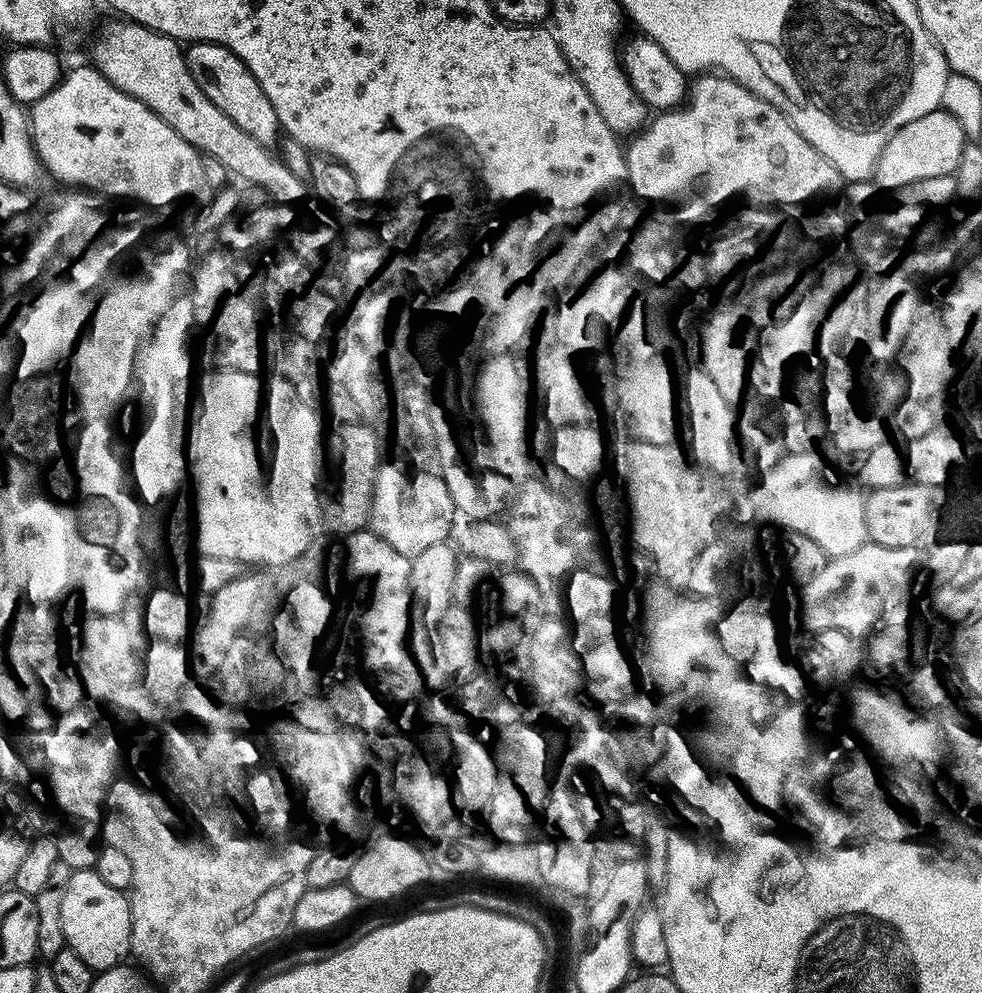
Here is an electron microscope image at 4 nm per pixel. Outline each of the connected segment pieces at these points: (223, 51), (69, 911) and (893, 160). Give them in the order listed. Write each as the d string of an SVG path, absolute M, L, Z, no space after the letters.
M192 42L187 45L184 57L190 74L194 74L194 82L202 86L202 94L230 118L230 122L237 124L241 130L246 130L250 138L255 138L266 146L277 143L278 133L281 131L278 114L274 114L274 106L270 106L270 98L262 94L262 86L250 74L250 70L232 53L230 49L221 44L201 44Z
M81 868L73 871L70 882L66 882L66 890L62 894L62 934L64 935L64 943L67 948L74 950L74 954L78 954L78 958L82 958L82 962L86 962L86 966L92 968L93 973L105 972L108 968L123 965L127 961L124 959L129 959L132 950L132 919L130 918L128 901L129 897L125 893L114 890L107 882L102 882L102 878L98 878L98 874L91 868Z
M943 110L922 114L922 118L906 122L906 126L902 126L886 142L882 154L876 159L875 187L880 190L899 190L910 186L910 182L918 182L918 178L938 178L938 174L953 175L962 158L965 143L966 137L962 126L958 126L958 118Z

